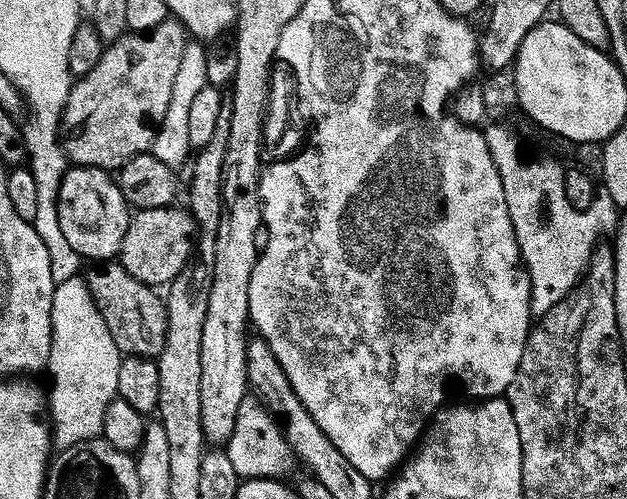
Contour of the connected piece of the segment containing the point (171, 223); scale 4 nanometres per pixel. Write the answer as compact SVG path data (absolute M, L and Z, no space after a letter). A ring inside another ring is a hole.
M187 208L142 209L133 216L130 231L126 231L118 263L144 285L167 287L192 260L197 244L196 220Z

